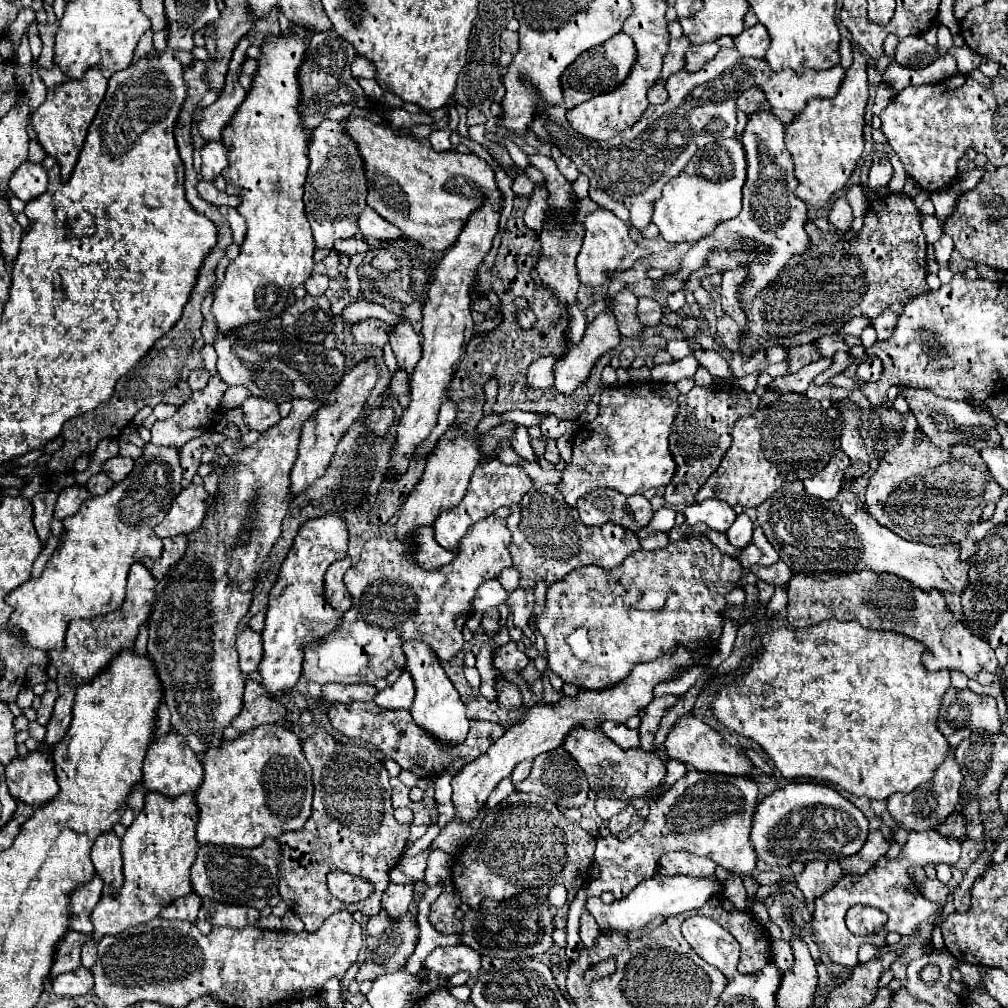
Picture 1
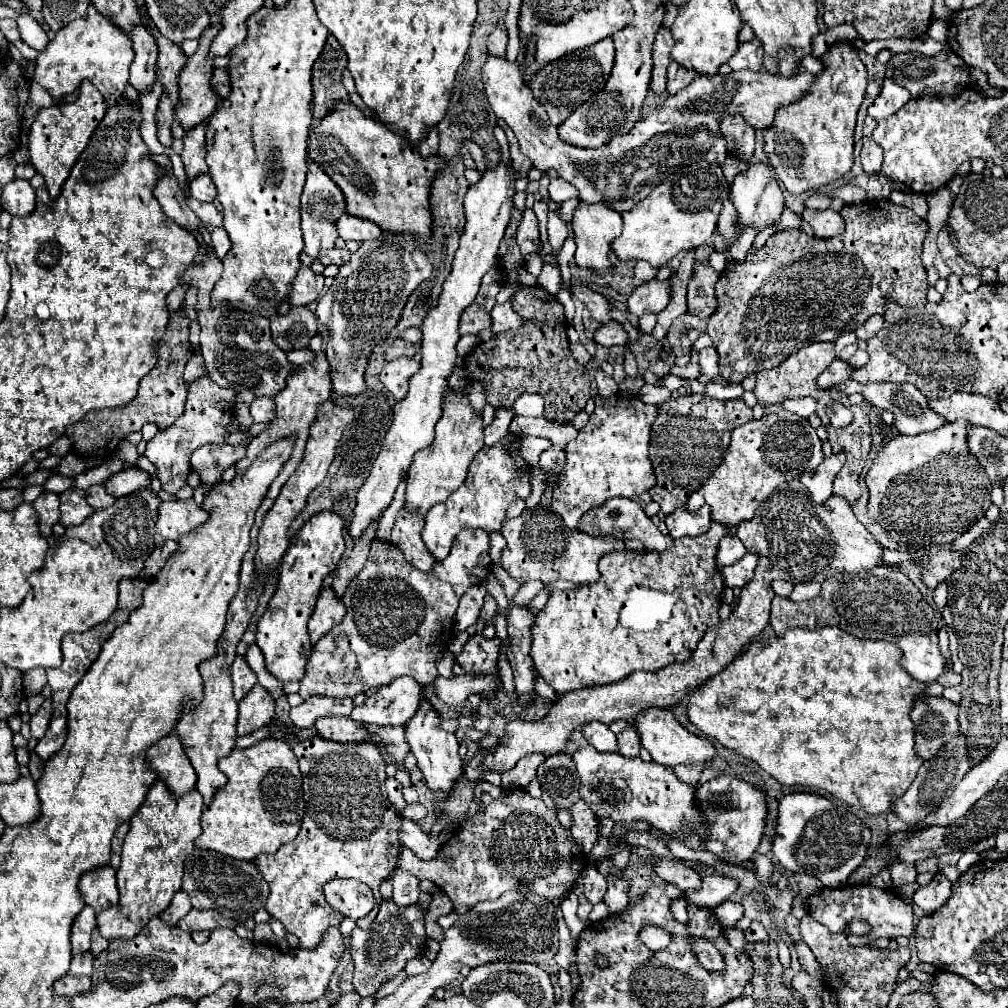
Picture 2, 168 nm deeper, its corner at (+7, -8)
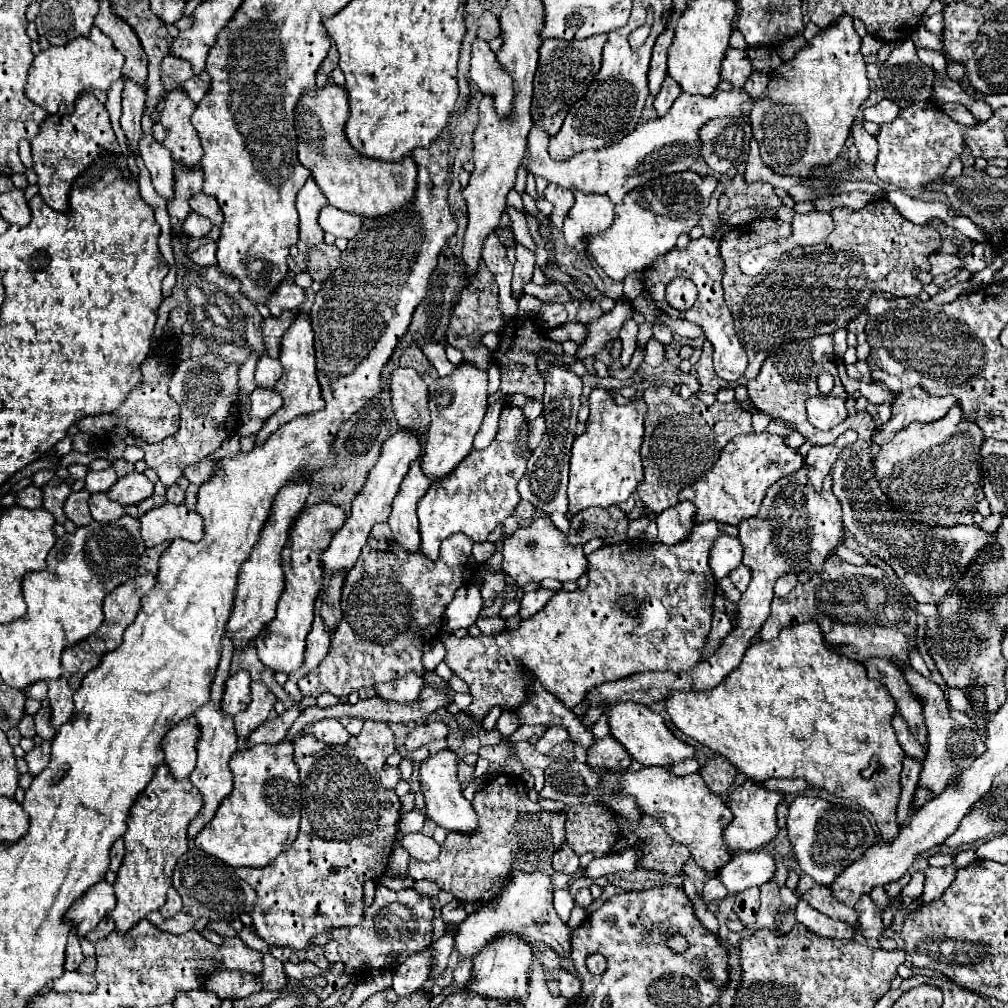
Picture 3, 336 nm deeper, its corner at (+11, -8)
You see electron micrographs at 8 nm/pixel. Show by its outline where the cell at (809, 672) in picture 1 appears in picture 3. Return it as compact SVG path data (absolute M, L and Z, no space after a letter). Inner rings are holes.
M816 622L782 628L780 636L770 642L754 642L740 666L716 688L672 692L666 700L666 710L678 730L726 756L750 780L804 778L810 786L852 800L872 812L884 840L892 840L898 834L896 800L900 800L900 768L906 754L892 728L892 718L898 714L896 702L884 684L868 680L868 670L862 662L840 656L830 648ZM872 760L880 766L870 778L864 778L862 770Z

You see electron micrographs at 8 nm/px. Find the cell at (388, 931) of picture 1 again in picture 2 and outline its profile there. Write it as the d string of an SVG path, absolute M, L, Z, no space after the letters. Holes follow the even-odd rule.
M382 900L380 912L372 924L372 928L352 930L350 940L350 954L354 962L354 978L352 984L356 992L366 998L372 996L380 984L392 980L400 970L404 970L406 962L422 954L426 944L426 932L424 932L424 914L426 910L420 904L408 904L398 906L394 900Z

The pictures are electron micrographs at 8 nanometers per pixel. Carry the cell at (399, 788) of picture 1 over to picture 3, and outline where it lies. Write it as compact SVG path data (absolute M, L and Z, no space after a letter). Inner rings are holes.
M384 766L382 768L382 778L380 778L380 782L382 782L382 786L384 788L396 788L396 784L400 782L400 772L398 772L398 768L390 768L390 766Z

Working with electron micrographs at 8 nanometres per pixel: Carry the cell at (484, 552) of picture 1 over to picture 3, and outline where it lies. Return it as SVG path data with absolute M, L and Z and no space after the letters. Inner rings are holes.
M452 534L442 542L440 558L432 562L422 552L408 554L394 542L370 538L344 580L342 610L346 614L332 636L330 652L298 682L302 694L318 698L330 692L342 698L408 672L422 676L426 672L422 666L424 644L440 638L444 612L454 592L478 574L480 564L472 556L472 546L470 536Z

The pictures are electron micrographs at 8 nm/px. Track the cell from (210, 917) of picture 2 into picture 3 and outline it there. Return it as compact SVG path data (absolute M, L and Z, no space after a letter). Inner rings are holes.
M152 912L148 916L148 920L156 928L160 928L164 932L170 932L170 934L184 934L184 932L188 932L188 930L192 930L196 926L196 920L192 916L188 916L186 912L180 912L176 916L172 916L172 918L162 918L160 912Z

